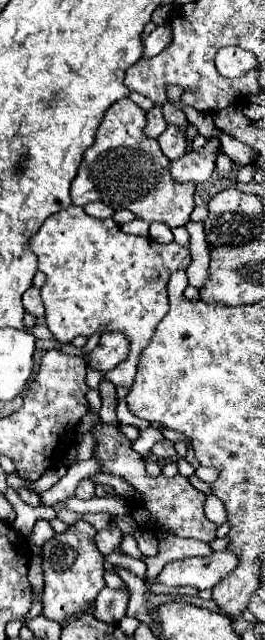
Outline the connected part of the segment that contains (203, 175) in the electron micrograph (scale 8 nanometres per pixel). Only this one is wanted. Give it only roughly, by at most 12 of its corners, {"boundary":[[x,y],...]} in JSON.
{"boundary":[[220,137],[172,161],[172,177],[202,185],[214,171]]}

